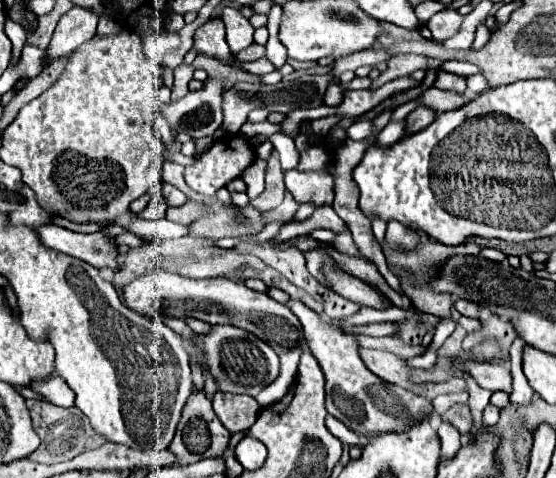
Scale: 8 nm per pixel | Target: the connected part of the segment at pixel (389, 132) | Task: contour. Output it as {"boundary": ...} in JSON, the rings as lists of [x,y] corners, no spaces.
{"boundary":[[[391,121],[391,123],[383,129],[383,133],[377,135],[377,145],[379,145],[379,147],[389,147],[389,145],[397,143],[397,141],[403,137],[403,133],[405,133],[405,121],[401,121],[401,123],[393,123],[393,121]]]}

